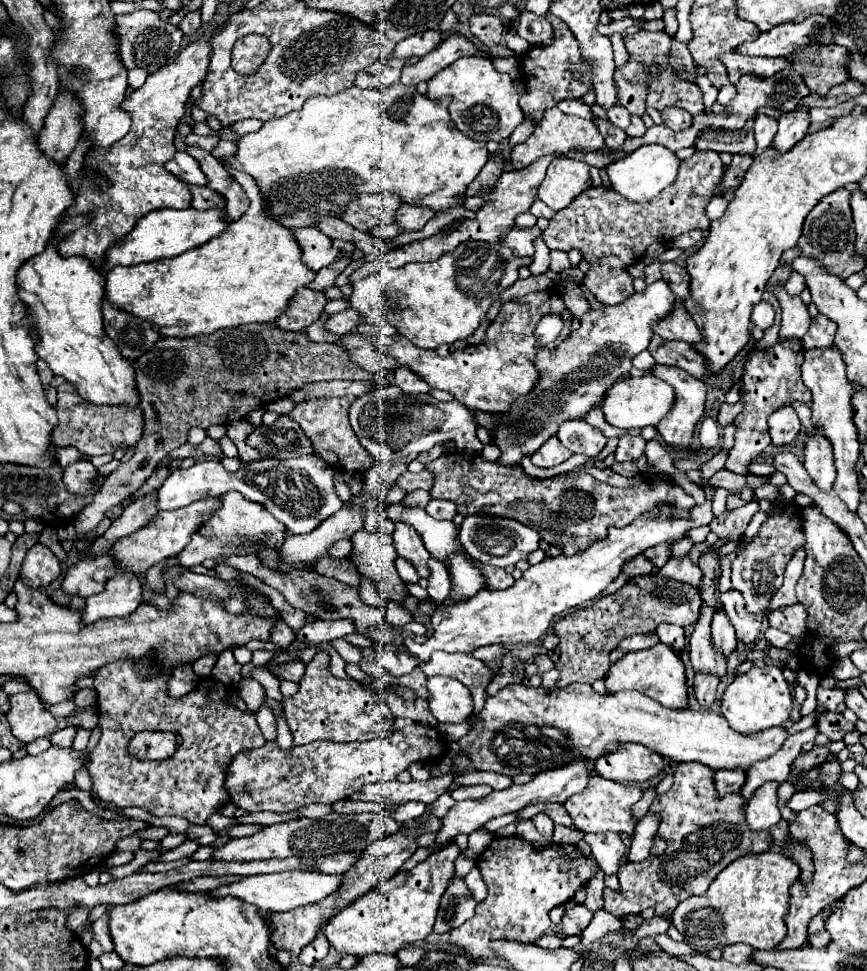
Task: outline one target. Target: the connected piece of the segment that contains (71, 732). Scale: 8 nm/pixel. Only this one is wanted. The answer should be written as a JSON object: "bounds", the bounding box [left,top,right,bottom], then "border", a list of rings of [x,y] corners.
{"bounds":[48,726,76,748],"border":[[[68,726],[51,734],[48,739],[54,746],[68,748],[72,746],[75,735],[76,729],[72,726]]]}

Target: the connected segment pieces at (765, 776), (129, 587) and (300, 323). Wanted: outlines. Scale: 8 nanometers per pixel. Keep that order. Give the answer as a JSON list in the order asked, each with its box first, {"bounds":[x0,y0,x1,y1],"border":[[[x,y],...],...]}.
[{"bounds":[742,726,818,802],"border":[[[810,726],[808,730],[800,730],[796,732],[796,736],[792,734],[790,740],[784,742],[782,750],[772,758],[768,760],[760,760],[758,764],[752,766],[750,772],[746,772],[746,784],[742,788],[742,796],[744,800],[748,802],[750,796],[754,794],[754,790],[770,780],[776,780],[776,782],[786,782],[790,778],[790,764],[794,762],[794,756],[798,756],[802,752],[802,746],[806,742],[814,742],[814,738],[818,736],[818,726]]]},{"bounds":[82,574,142,624],"border":[[[118,574],[108,580],[104,592],[88,596],[82,610],[82,624],[94,624],[100,618],[122,618],[134,612],[142,600],[142,584],[136,574]]]},{"bounds":[276,288,328,332],"border":[[[300,288],[296,292],[296,298],[292,300],[288,312],[284,312],[276,320],[276,326],[282,330],[290,330],[290,332],[306,330],[312,322],[318,320],[326,302],[328,302],[328,298],[324,292],[318,292],[312,288]]]}]

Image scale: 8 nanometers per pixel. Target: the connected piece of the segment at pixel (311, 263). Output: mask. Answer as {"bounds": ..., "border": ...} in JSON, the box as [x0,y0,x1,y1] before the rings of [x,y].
{"bounds":[292,226,342,272],"border":[[[316,226],[292,228],[292,234],[294,234],[296,242],[300,244],[304,264],[314,272],[330,266],[342,254],[340,250],[332,248],[332,238],[326,236],[324,232],[320,232]]]}

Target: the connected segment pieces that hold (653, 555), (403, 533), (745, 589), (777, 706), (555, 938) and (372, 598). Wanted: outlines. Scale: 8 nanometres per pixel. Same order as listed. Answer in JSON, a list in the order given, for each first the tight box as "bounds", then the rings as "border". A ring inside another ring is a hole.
[{"bounds":[644,544,670,568],"border":[[[658,544],[656,548],[650,548],[650,552],[646,552],[644,556],[648,556],[648,558],[654,562],[654,566],[660,568],[660,566],[664,566],[664,564],[668,562],[668,558],[670,558],[668,546],[670,546],[670,544]]]},{"bounds":[392,522,430,578],"border":[[[396,522],[396,532],[392,534],[392,538],[394,538],[398,554],[410,560],[422,578],[428,578],[430,576],[430,570],[426,566],[428,550],[424,548],[424,542],[420,540],[420,534],[416,532],[416,528],[404,522]]]},{"bounds":[732,508,804,614],"border":[[[796,508],[786,510],[784,514],[768,516],[768,520],[760,526],[754,540],[732,560],[732,586],[742,592],[746,600],[746,608],[752,614],[768,612],[770,598],[782,586],[782,576],[786,564],[794,552],[794,548],[804,544],[802,534],[802,512]]]},{"bounds":[722,664,794,734],"border":[[[766,664],[762,668],[752,668],[746,674],[734,678],[722,694],[722,714],[736,732],[754,734],[768,730],[772,726],[782,726],[794,708],[794,696],[790,684],[784,680],[782,670],[776,664]]]},{"bounds":[534,934,564,948],"border":[[[546,934],[542,938],[538,938],[534,944],[542,946],[542,948],[558,948],[564,942],[564,934]]]},{"bounds":[360,574,386,610],"border":[[[360,574],[360,598],[366,602],[366,604],[370,604],[370,606],[378,606],[380,610],[386,610],[386,600],[380,596],[380,592],[378,592],[378,586],[376,586],[376,582],[370,578],[370,576],[364,576],[364,574]]]}]

